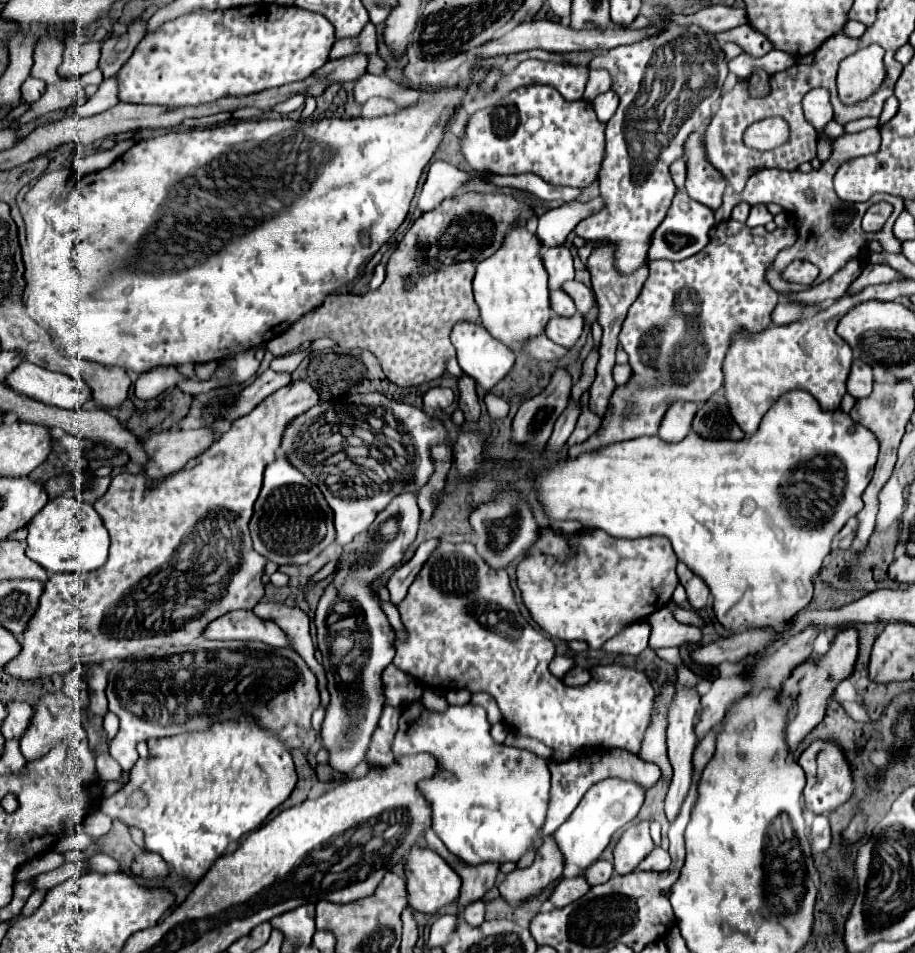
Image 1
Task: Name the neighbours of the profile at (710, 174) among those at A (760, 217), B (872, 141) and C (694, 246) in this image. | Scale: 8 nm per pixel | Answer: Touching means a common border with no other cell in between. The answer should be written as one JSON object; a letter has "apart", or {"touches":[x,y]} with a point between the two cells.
{"A":"apart","B":{"touches":[721,201]},"C":{"touches":[698,201]}}

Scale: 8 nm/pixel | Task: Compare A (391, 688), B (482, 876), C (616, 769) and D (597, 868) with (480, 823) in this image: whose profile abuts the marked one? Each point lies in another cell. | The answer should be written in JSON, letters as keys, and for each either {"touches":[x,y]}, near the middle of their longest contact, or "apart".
{"A":{"touches":[411,702]},"B":{"touches":[459,856]},"C":{"touches":[548,799]},"D":"apart"}

